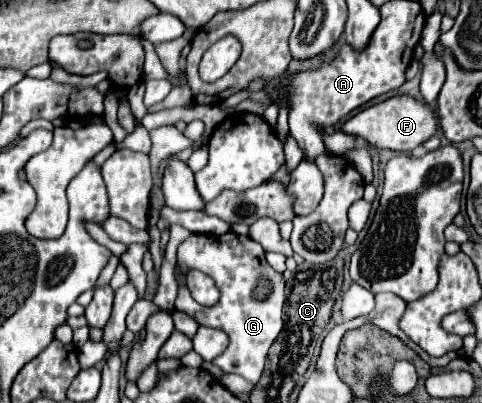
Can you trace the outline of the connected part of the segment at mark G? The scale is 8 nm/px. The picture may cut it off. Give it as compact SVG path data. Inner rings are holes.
M228 231L220 237L206 235L206 233L194 233L178 245L178 261L176 261L176 269L180 273L198 269L198 271L210 275L222 293L220 301L214 307L202 307L192 299L186 285L178 285L176 309L194 317L198 321L198 325L222 329L228 335L230 347L226 347L226 351L222 355L218 355L212 363L226 373L242 375L250 383L256 383L260 379L268 349L284 327L284 319L282 319L284 299L286 299L284 275L274 271L268 265L264 255L266 255L264 249L246 235L236 235L232 231ZM260 277L268 277L272 281L272 295L266 301L252 299L252 289Z

